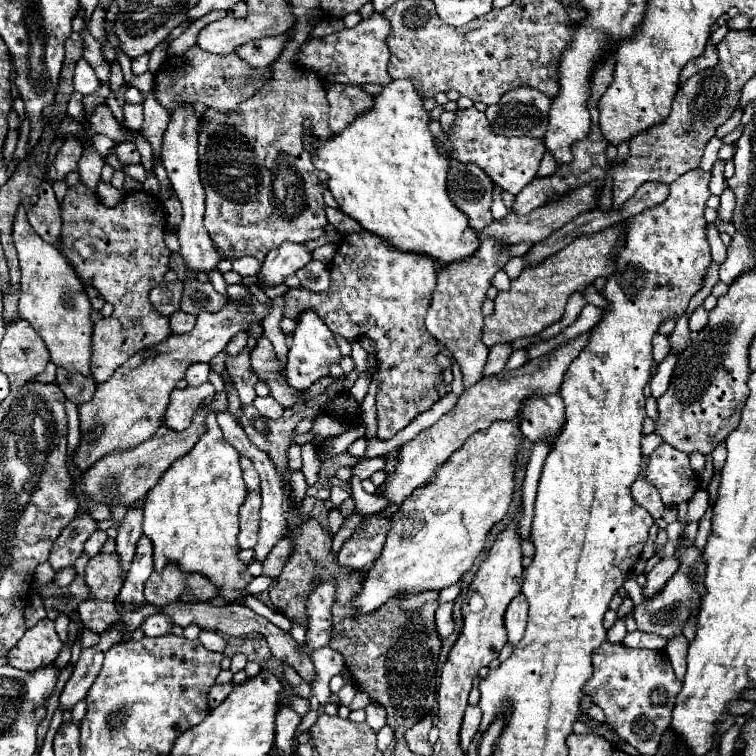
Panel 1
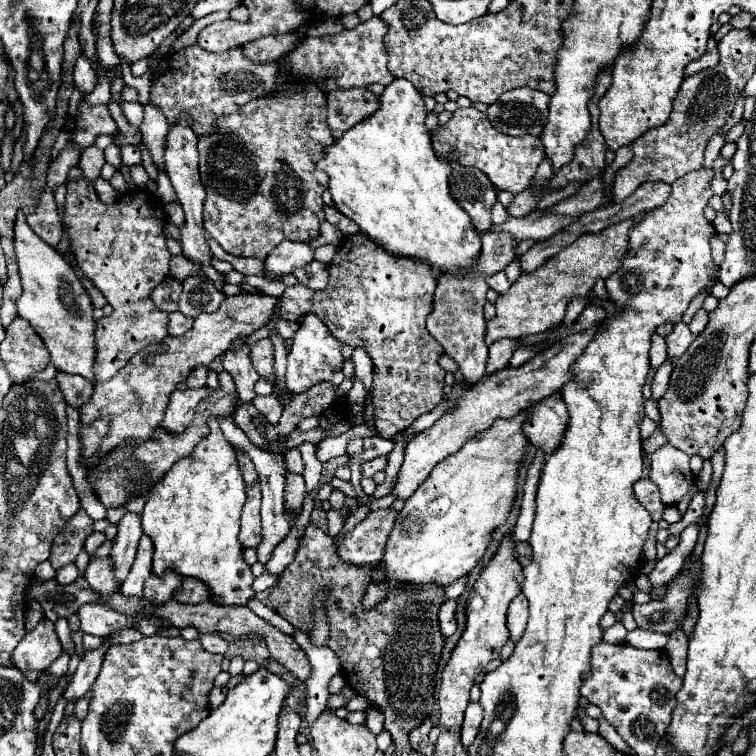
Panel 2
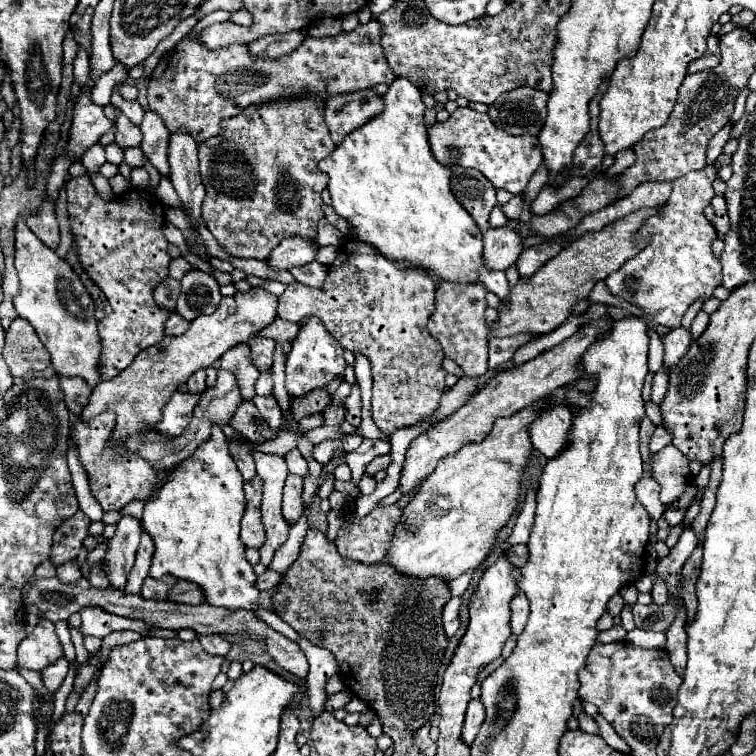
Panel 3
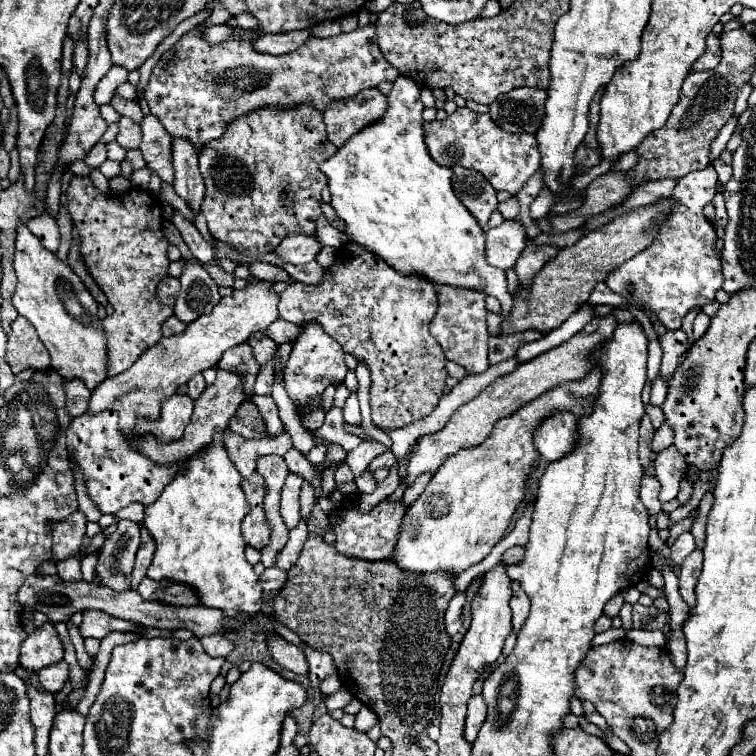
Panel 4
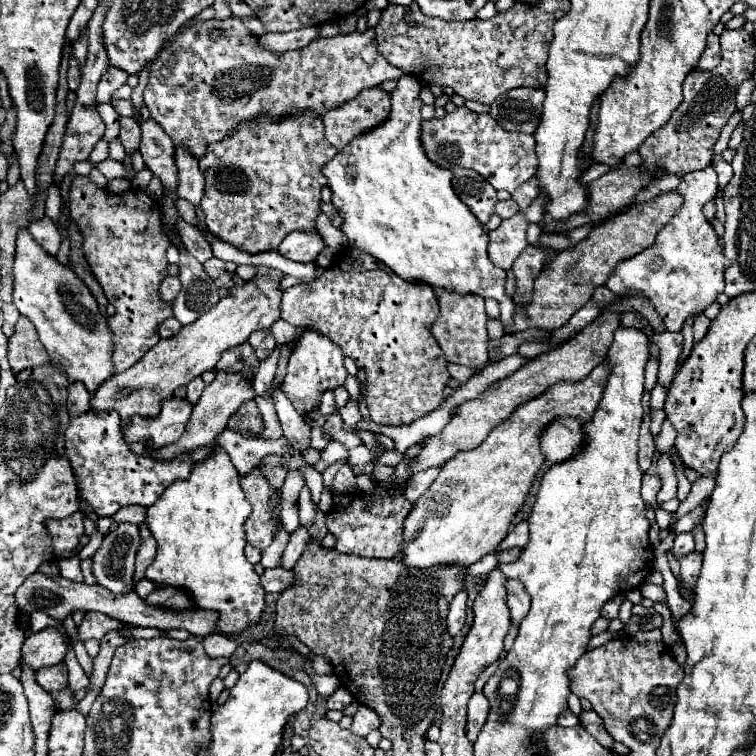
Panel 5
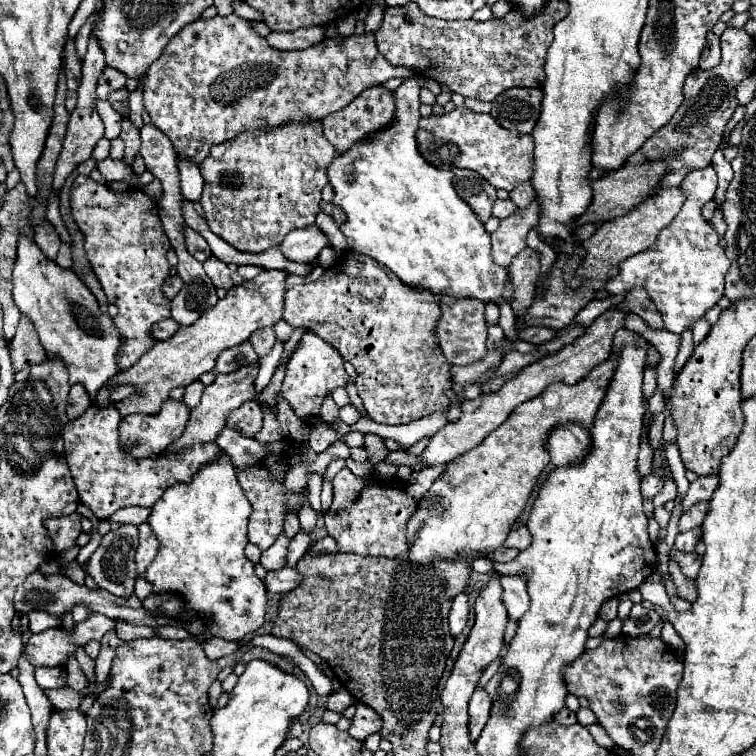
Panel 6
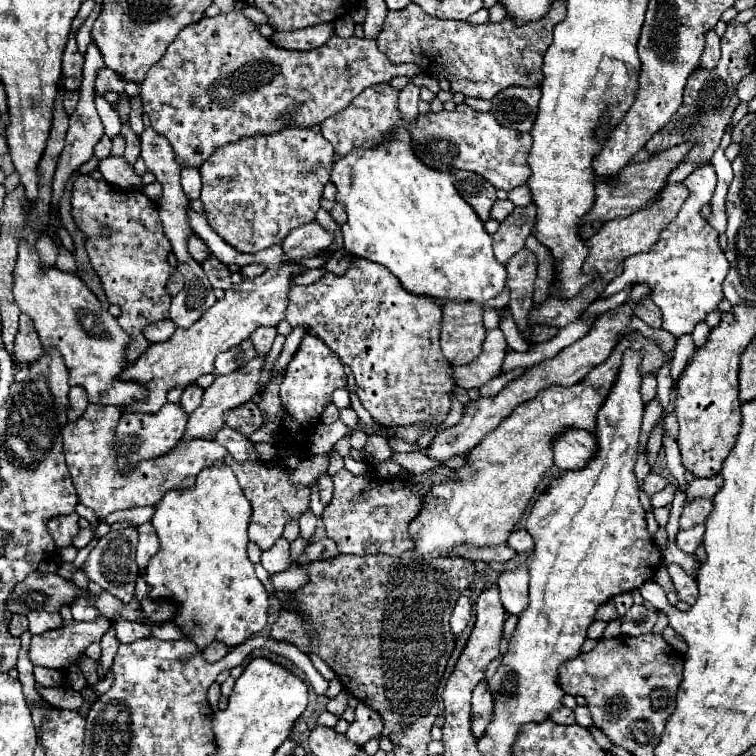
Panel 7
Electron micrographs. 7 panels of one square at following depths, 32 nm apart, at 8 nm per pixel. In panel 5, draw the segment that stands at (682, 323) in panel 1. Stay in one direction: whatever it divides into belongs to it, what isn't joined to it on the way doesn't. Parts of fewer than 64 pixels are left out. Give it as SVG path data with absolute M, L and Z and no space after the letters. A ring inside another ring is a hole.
M662 332L662 334L654 334L654 342L660 348L660 372L658 372L658 380L662 380L664 386L668 386L672 382L672 376L678 368L678 358L682 354L682 344L684 344L684 336L682 332Z

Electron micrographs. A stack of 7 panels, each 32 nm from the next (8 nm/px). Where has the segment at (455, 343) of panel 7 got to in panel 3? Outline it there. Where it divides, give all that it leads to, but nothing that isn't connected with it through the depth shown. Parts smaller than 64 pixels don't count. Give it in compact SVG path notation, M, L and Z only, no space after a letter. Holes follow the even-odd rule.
M440 280L436 288L436 310L428 320L428 332L442 344L444 354L452 358L464 376L480 378L488 372L488 326L484 320L486 286L480 282L456 284Z

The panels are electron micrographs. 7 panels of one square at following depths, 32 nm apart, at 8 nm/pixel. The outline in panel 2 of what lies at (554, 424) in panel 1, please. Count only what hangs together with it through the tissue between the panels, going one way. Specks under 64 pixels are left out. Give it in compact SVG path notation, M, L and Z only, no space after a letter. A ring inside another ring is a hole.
M548 396L528 406L526 416L530 418L522 426L526 438L550 454L556 448L556 440L560 440L560 432L564 432L564 424L568 424L564 400L560 396Z

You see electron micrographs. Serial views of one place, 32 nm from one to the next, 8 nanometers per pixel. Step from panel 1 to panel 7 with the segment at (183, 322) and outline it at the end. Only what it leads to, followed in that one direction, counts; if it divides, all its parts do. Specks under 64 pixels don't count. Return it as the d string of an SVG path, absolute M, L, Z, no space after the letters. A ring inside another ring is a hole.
M160 320L156 324L146 326L146 338L150 342L164 342L174 334L174 330L176 330L176 324L172 320Z

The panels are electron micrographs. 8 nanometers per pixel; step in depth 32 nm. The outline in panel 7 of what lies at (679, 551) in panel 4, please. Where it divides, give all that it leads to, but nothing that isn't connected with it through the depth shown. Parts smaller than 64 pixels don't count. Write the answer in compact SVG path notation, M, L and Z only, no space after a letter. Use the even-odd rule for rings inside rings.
M698 524L698 526L690 528L690 530L680 530L678 536L676 536L676 546L682 552L694 554L696 546L702 544L702 534L704 534L704 524Z

